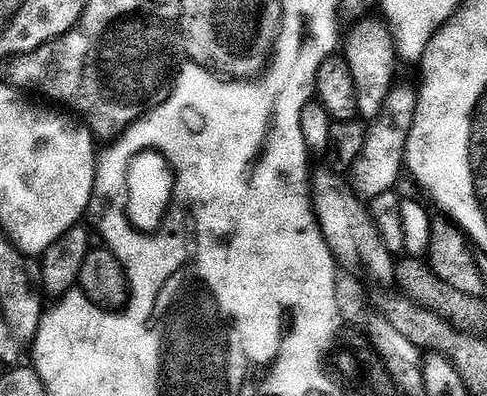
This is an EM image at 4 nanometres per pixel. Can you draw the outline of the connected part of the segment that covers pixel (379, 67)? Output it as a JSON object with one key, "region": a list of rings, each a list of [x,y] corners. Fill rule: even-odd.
{"region":[[[360,17],[351,31],[346,31],[345,41],[341,46],[342,57],[349,64],[349,72],[353,72],[353,80],[357,88],[357,104],[359,114],[374,120],[383,113],[386,98],[390,96],[392,87],[396,85],[395,62],[397,63],[397,39],[394,30],[382,17]]]}

